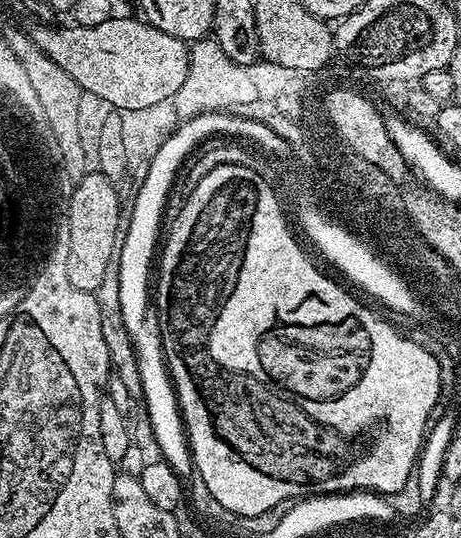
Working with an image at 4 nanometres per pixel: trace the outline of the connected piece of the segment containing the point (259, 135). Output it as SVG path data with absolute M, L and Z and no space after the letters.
M212 112L199 114L197 117L190 117L180 122L181 126L173 134L166 136L151 160L151 167L147 170L147 177L139 187L138 197L134 199L131 216L123 229L123 236L119 241L119 302L123 313L123 322L129 327L141 325L151 313L151 277L149 281L149 268L154 268L155 257L149 252L156 250L159 245L159 238L163 233L163 218L165 205L169 201L169 194L173 191L173 181L182 170L182 166L190 160L191 154L204 142L204 135L213 133L214 130L230 130L241 133L242 136L251 138L252 148L262 153L272 154L273 143L283 151L289 149L287 139L278 132L268 127L265 121L259 121L256 117L244 115L240 112Z

